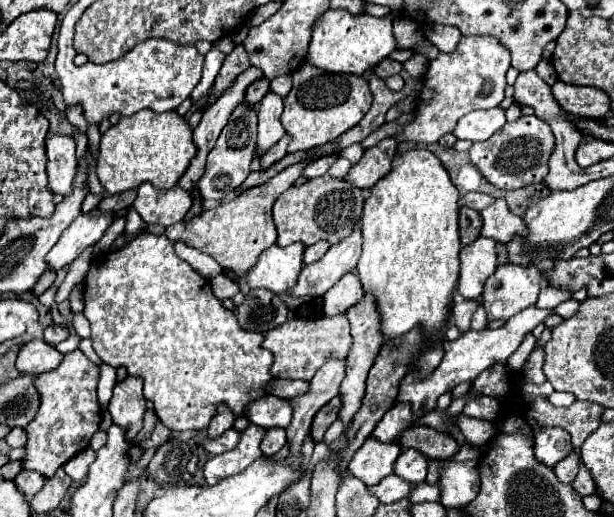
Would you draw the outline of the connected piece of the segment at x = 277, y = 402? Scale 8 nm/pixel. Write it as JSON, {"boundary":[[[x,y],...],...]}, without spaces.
{"boundary":[[[272,394],[262,396],[262,400],[252,402],[250,408],[246,408],[246,416],[250,418],[250,422],[264,428],[270,428],[270,426],[288,428],[292,414],[294,414],[294,408],[290,400],[278,398]]]}

